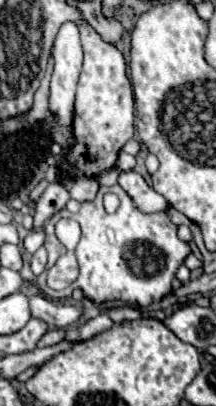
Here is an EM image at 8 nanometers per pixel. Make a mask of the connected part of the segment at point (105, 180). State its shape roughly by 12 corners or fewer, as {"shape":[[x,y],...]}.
{"shape":[[118,166],[100,172],[96,178],[102,186],[114,186],[120,176]]}

